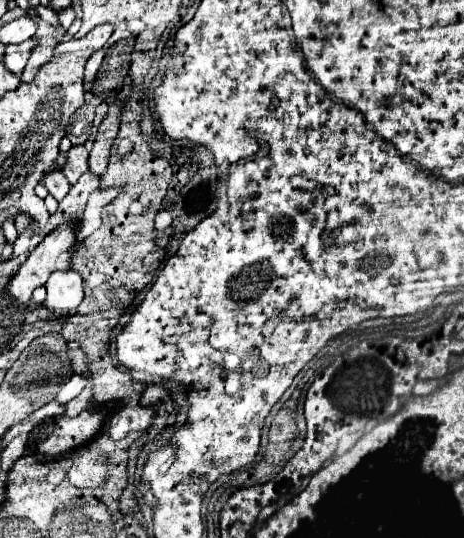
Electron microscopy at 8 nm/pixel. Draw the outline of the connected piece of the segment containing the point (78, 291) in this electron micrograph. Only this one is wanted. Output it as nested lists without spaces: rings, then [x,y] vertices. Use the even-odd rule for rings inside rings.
[[[58,271],[52,273],[48,283],[46,283],[46,301],[44,305],[52,311],[64,311],[64,313],[74,313],[76,307],[82,303],[84,297],[84,287],[82,287],[82,277],[76,271]]]

